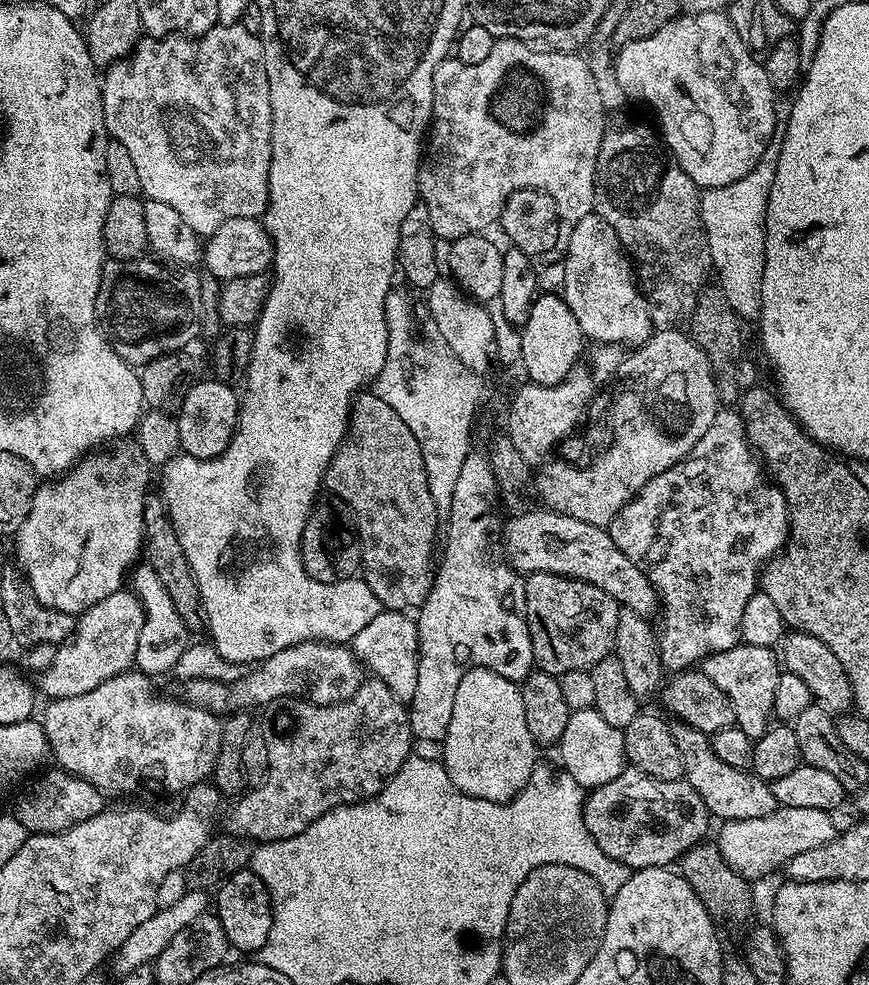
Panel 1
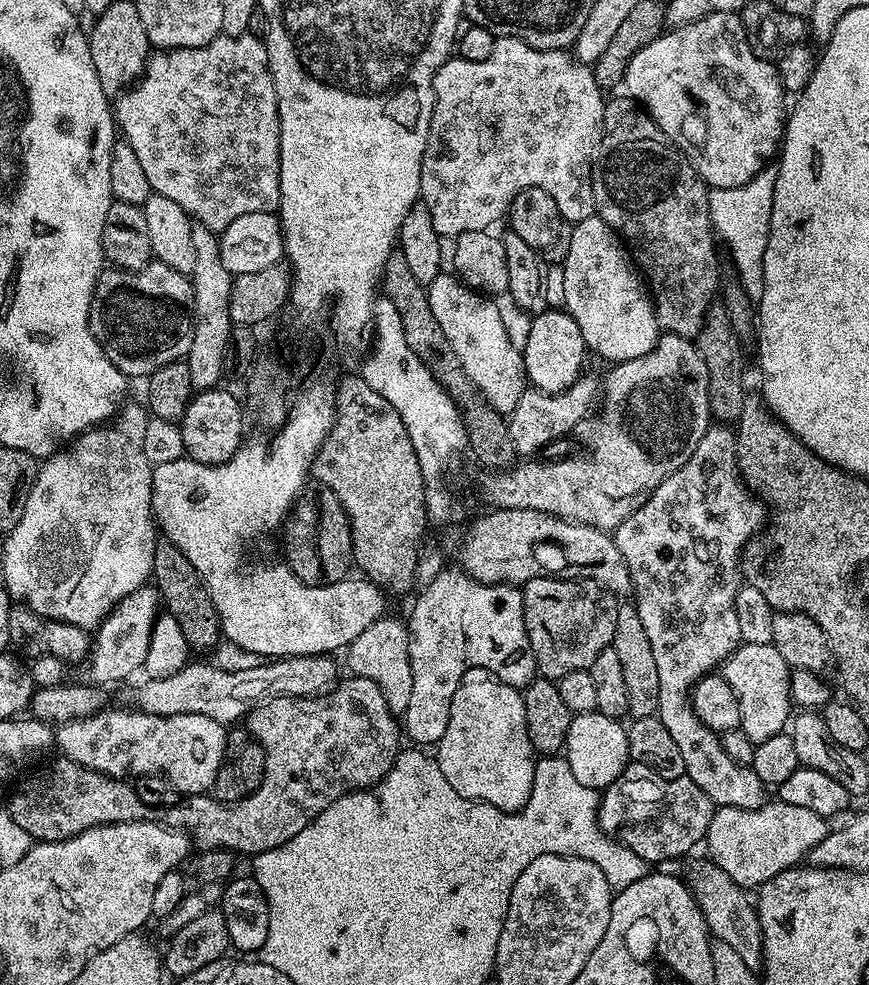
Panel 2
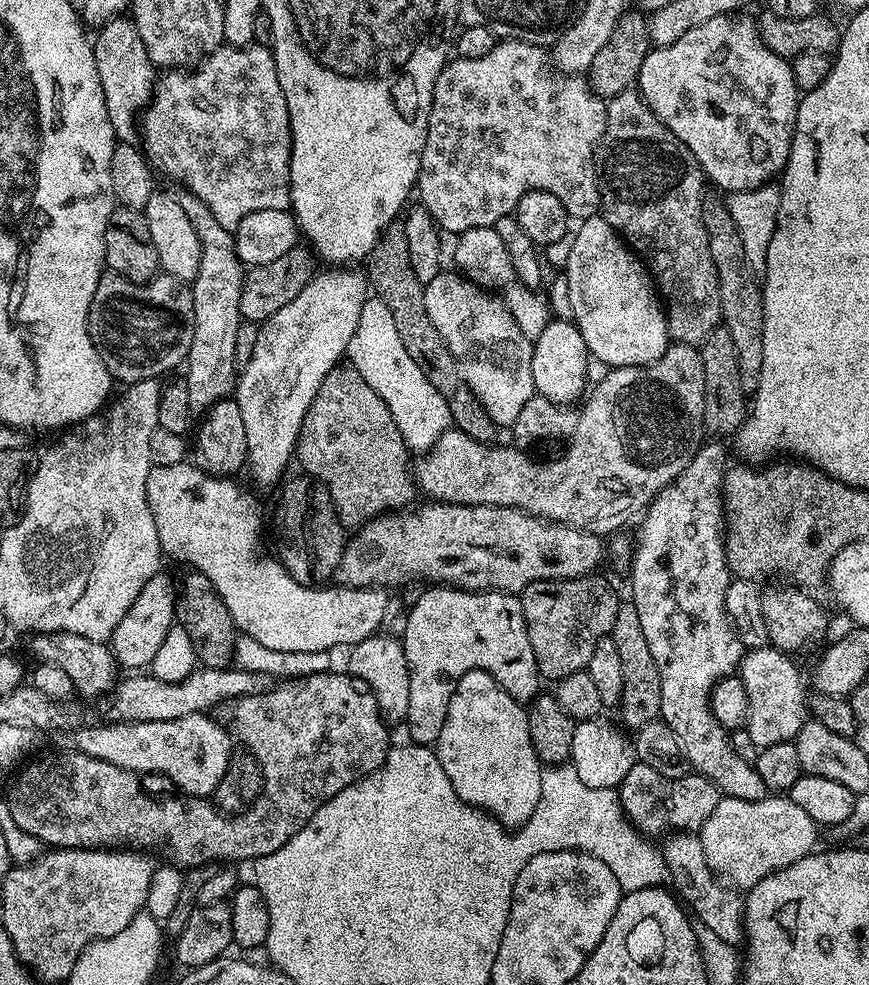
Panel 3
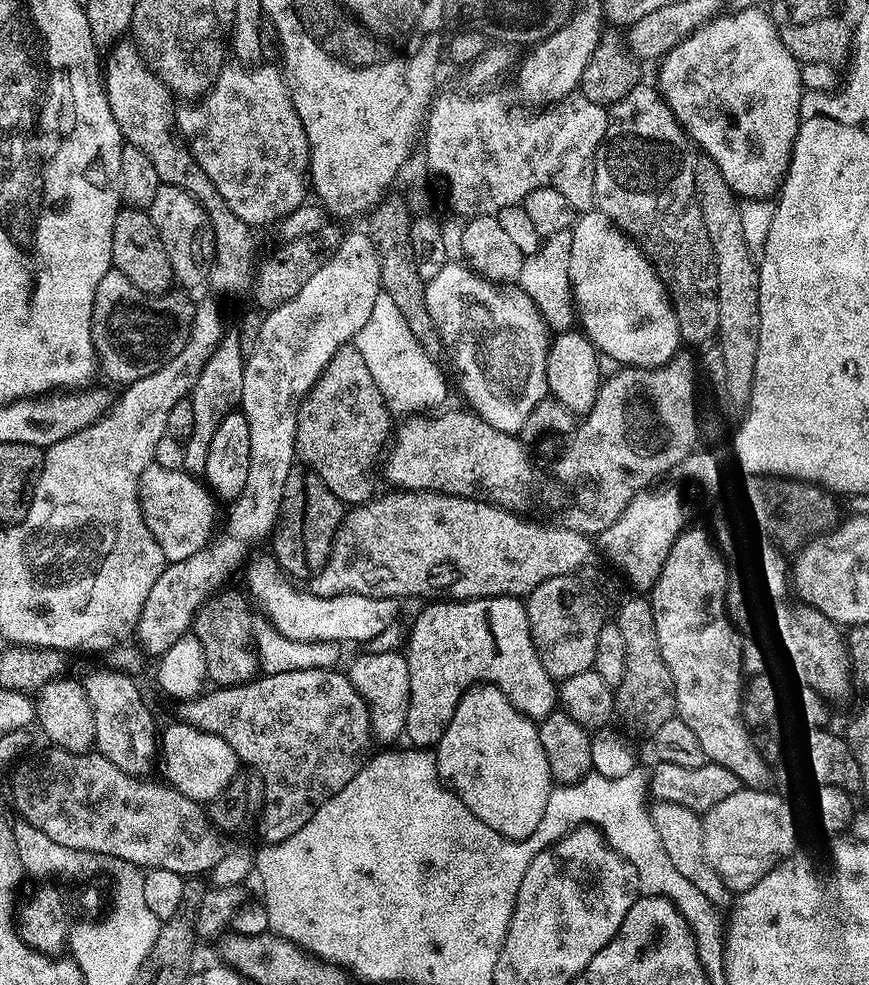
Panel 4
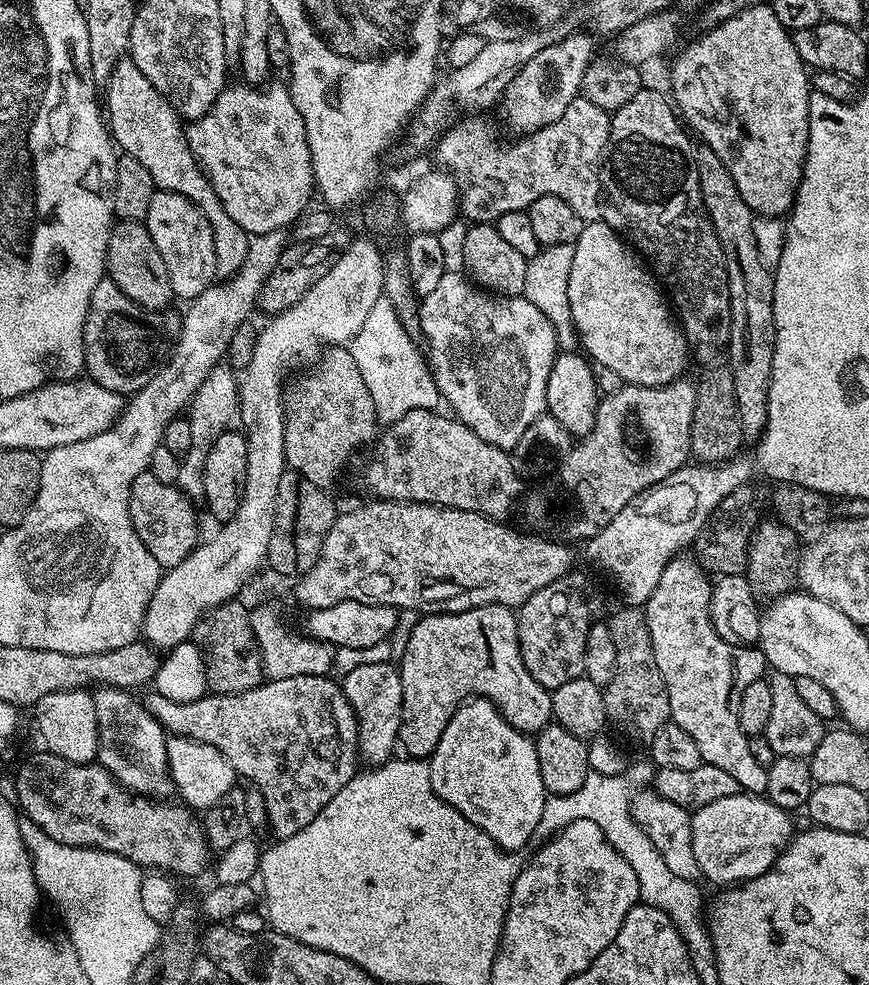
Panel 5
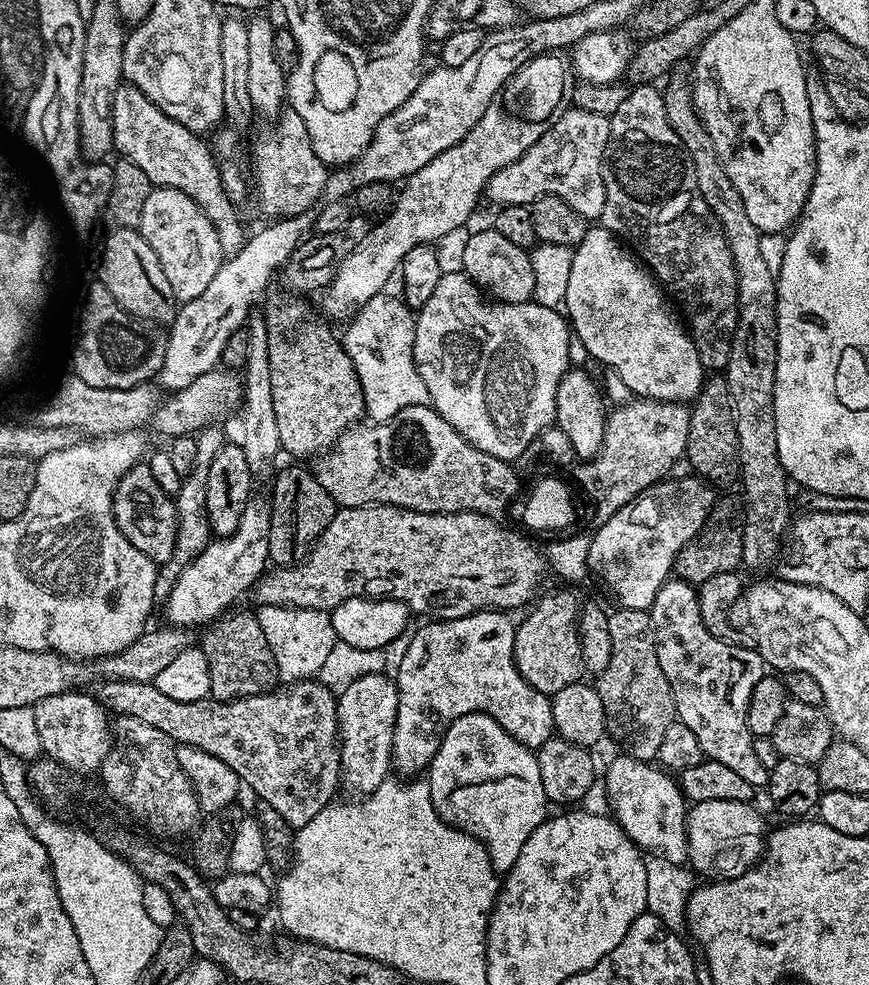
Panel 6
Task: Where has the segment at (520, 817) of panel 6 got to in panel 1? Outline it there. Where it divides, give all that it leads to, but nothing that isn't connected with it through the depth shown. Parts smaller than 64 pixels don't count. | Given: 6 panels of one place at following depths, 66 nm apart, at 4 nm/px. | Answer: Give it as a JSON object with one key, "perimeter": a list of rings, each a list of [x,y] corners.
{"perimeter":[[[470,668],[458,682],[454,690],[454,711],[450,713],[450,726],[442,743],[442,763],[450,782],[454,782],[458,790],[486,802],[504,804],[513,800],[524,789],[526,782],[530,782],[530,774],[538,762],[538,746],[534,738],[530,738],[530,730],[526,726],[520,684],[510,678],[502,678],[502,674],[489,668]]]}

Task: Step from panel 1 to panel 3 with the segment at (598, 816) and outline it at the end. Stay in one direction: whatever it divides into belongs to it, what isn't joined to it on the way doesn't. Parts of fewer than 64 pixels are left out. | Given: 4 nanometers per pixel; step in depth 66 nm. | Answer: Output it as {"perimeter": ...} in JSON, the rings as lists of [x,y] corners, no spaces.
{"perimeter":[[[638,762],[628,771],[628,776],[620,784],[618,795],[625,815],[641,835],[657,838],[656,836],[662,833],[665,835],[671,830],[696,832],[710,816],[722,798],[719,788],[699,773],[690,772],[690,775],[683,776],[674,782],[677,782],[674,790],[670,791],[666,798],[665,777],[653,767]]]}

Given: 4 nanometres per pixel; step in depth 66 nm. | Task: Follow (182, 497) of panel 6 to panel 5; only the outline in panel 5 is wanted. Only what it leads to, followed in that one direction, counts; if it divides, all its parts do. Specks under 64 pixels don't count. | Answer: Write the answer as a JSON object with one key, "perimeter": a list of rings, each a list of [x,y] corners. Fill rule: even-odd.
{"perimeter":[[[221,362],[212,367],[206,374],[202,386],[192,396],[190,411],[187,413],[190,422],[190,450],[180,462],[179,487],[188,493],[189,497],[200,498],[204,494],[204,471],[206,458],[210,454],[210,446],[218,442],[218,434],[222,434],[229,427],[232,415],[238,412],[240,402],[240,380],[237,373],[227,363]],[[236,375],[236,376],[235,376]]]}

